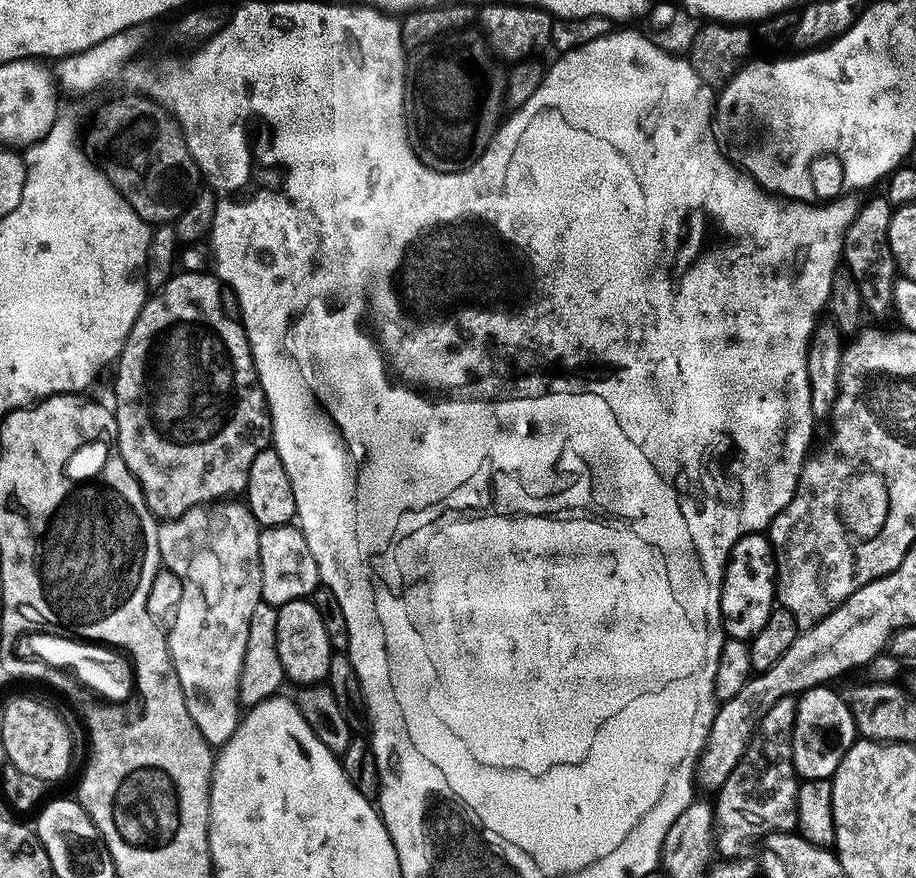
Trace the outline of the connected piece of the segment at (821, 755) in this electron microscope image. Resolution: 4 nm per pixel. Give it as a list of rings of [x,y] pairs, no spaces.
[[[821,686],[799,693],[792,735],[792,764],[801,781],[831,780],[846,750],[857,739],[856,723],[839,691],[835,692],[832,686]]]

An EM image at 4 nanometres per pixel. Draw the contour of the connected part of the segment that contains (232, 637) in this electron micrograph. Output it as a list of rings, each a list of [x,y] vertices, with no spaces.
[[[244,502],[191,508],[179,519],[161,523],[156,529],[163,567],[180,576],[176,621],[173,622],[172,629],[169,627],[166,632],[168,649],[188,703],[190,718],[194,718],[202,738],[210,746],[223,746],[227,743],[242,719],[240,675],[242,658],[246,658],[246,634],[250,634],[250,613],[254,606],[262,603],[262,572],[258,558],[261,531],[252,511]]]

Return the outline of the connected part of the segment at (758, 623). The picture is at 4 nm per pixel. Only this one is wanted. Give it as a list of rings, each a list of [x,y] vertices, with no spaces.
[[[751,532],[734,542],[724,568],[724,581],[720,587],[720,618],[724,621],[725,633],[731,639],[751,641],[752,637],[766,626],[776,598],[776,556],[767,535]]]

